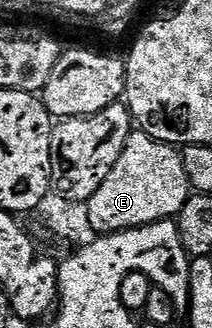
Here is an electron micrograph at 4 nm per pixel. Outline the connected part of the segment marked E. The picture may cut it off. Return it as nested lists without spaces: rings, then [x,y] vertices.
[[[136,129],[126,141],[126,149],[122,149],[122,157],[118,157],[118,165],[114,165],[110,177],[106,177],[106,181],[98,185],[98,193],[94,193],[94,197],[88,199],[86,206],[90,225],[97,236],[103,236],[114,234],[116,231],[134,230],[137,227],[148,226],[152,222],[175,220],[186,205],[189,194],[183,154],[173,144],[163,143],[153,135]]]

